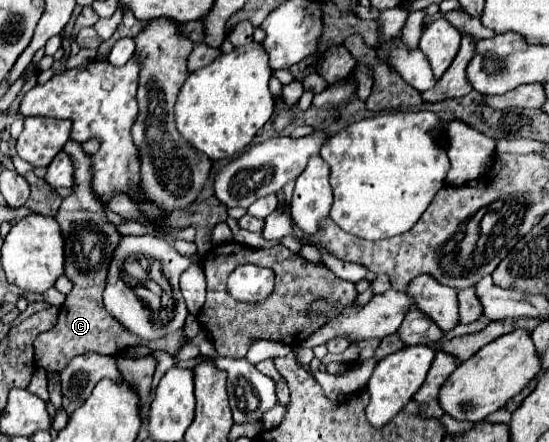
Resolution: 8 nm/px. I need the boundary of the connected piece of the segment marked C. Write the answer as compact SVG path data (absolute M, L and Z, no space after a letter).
M67 140L63 150L73 158L75 180L73 180L71 194L63 198L63 204L55 218L65 238L65 276L75 286L71 294L67 296L65 304L59 308L57 324L51 330L39 334L33 342L35 362L47 370L47 376L55 376L57 372L61 372L67 366L67 362L79 354L97 352L105 356L115 356L139 344L139 338L123 330L121 322L117 322L103 308L103 288L105 288L105 278L107 278L107 266L111 262L111 256L121 236L117 234L115 226L105 218L103 204L97 202L91 190L91 184L89 184L91 182L91 156L87 156L81 144L73 140Z

